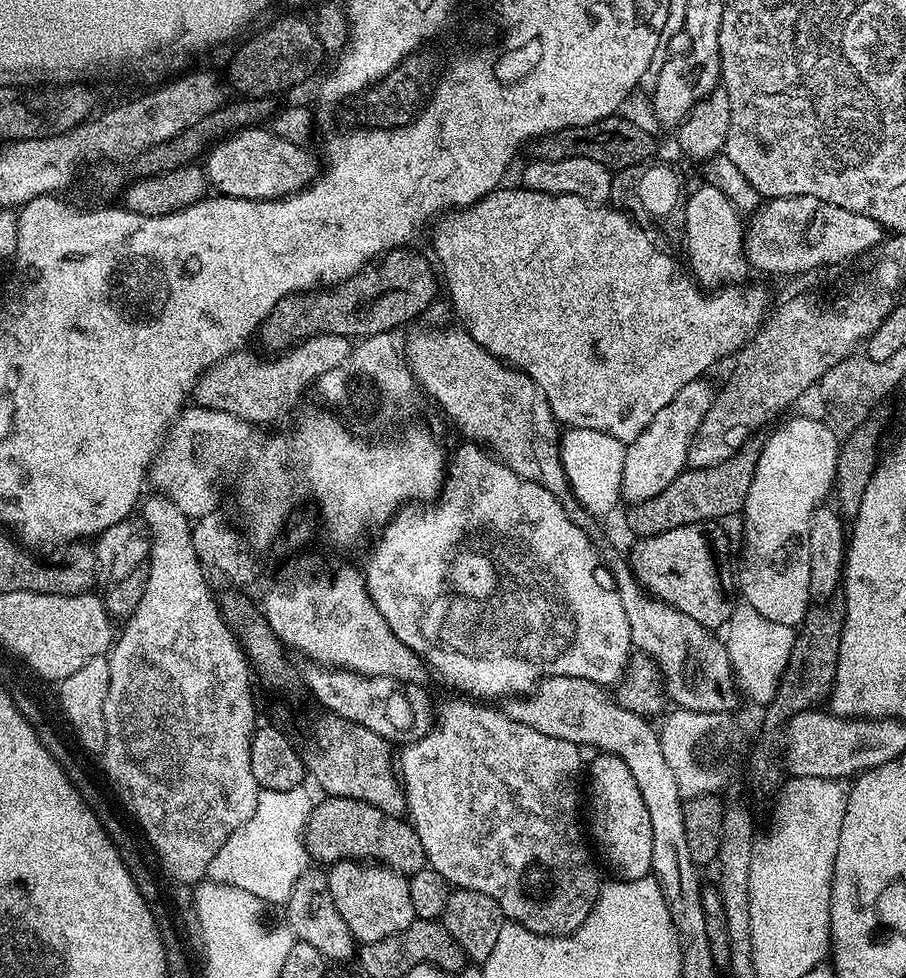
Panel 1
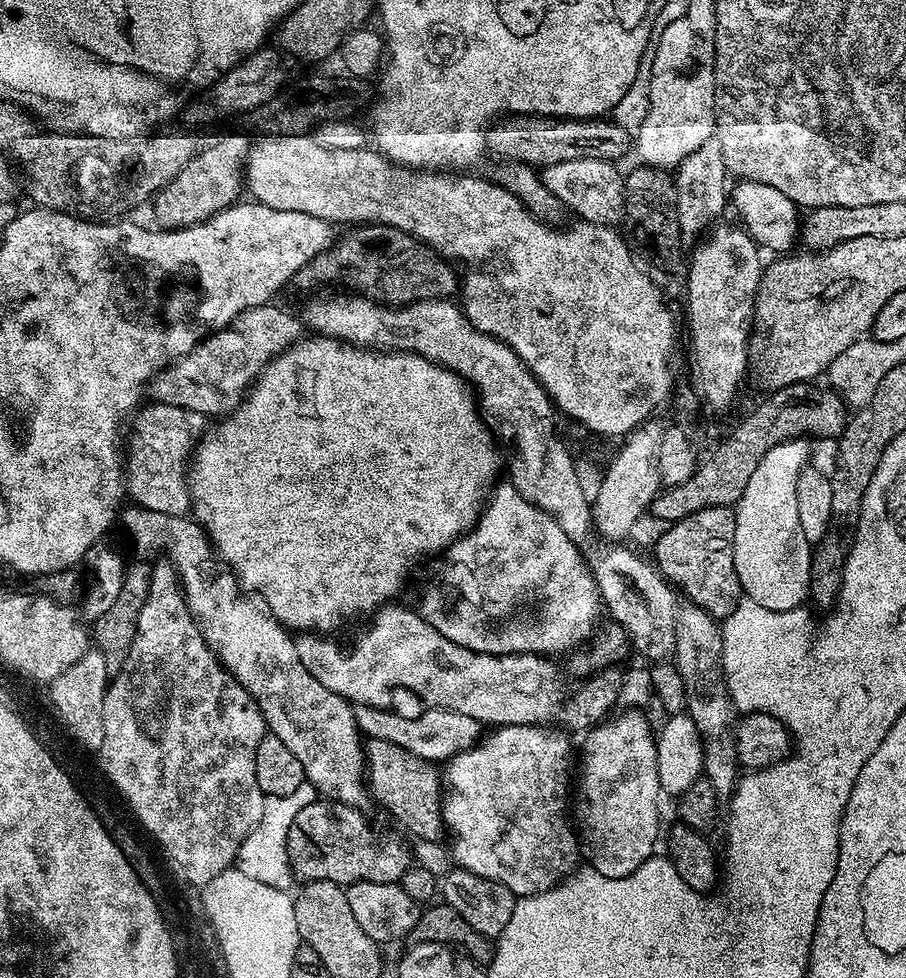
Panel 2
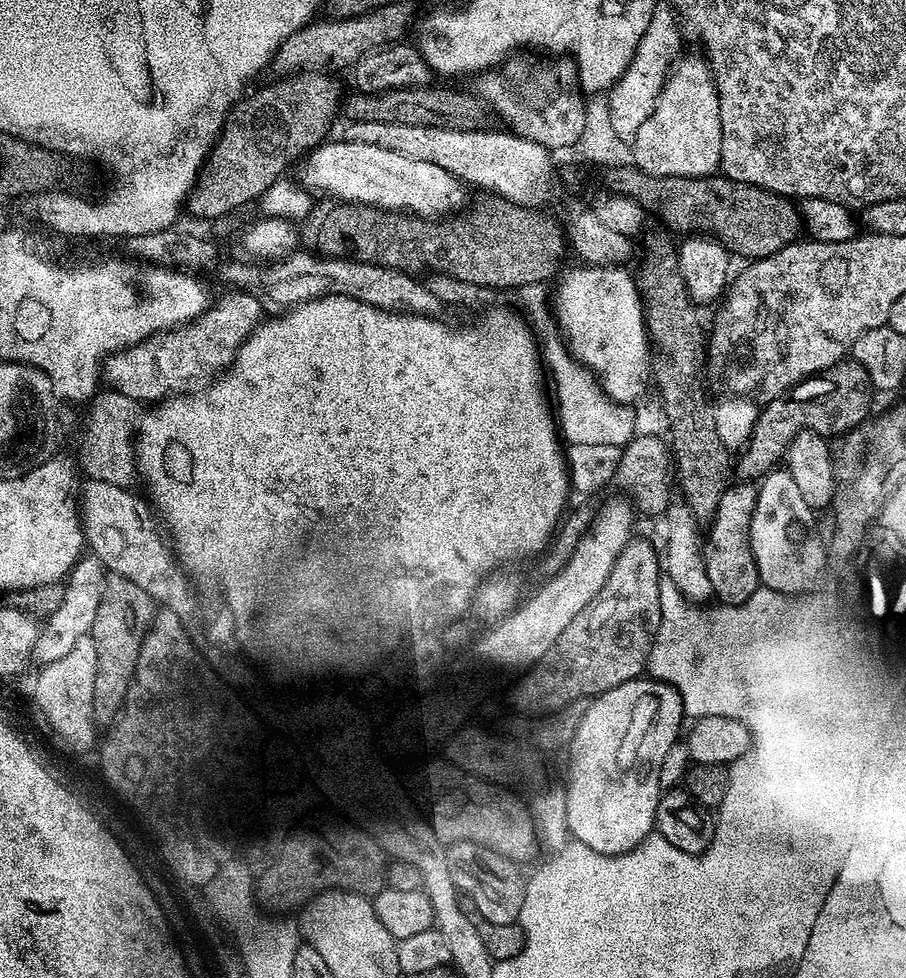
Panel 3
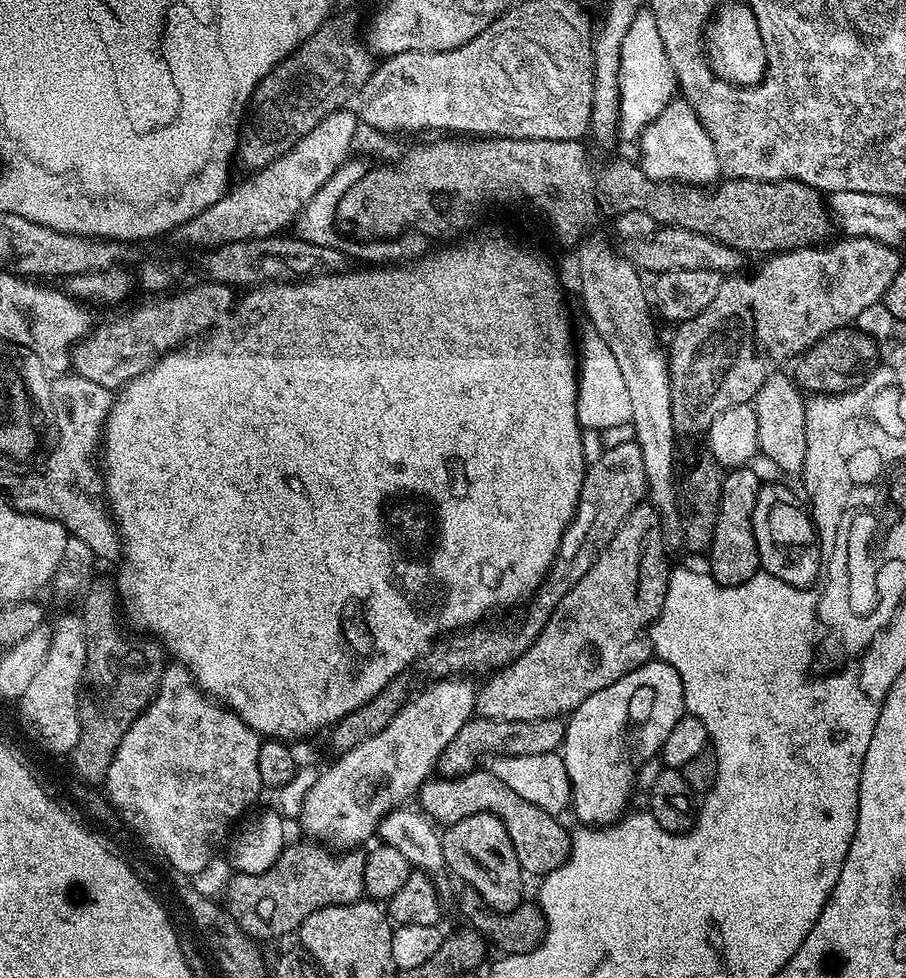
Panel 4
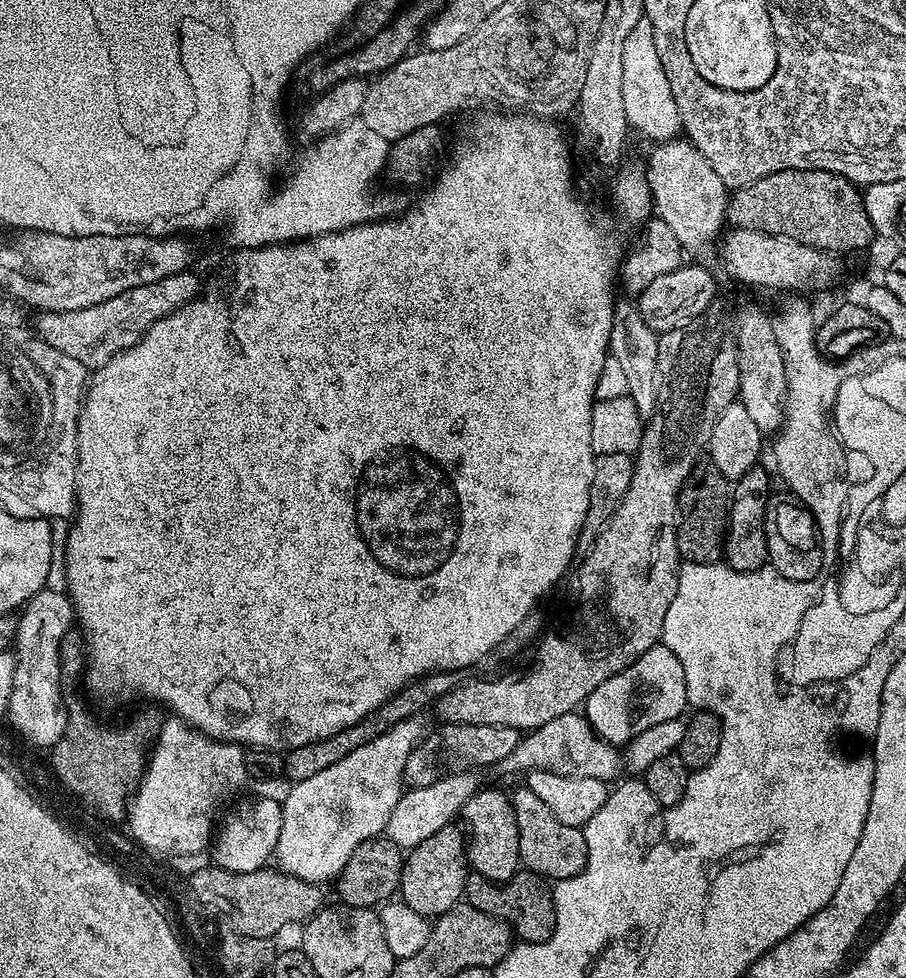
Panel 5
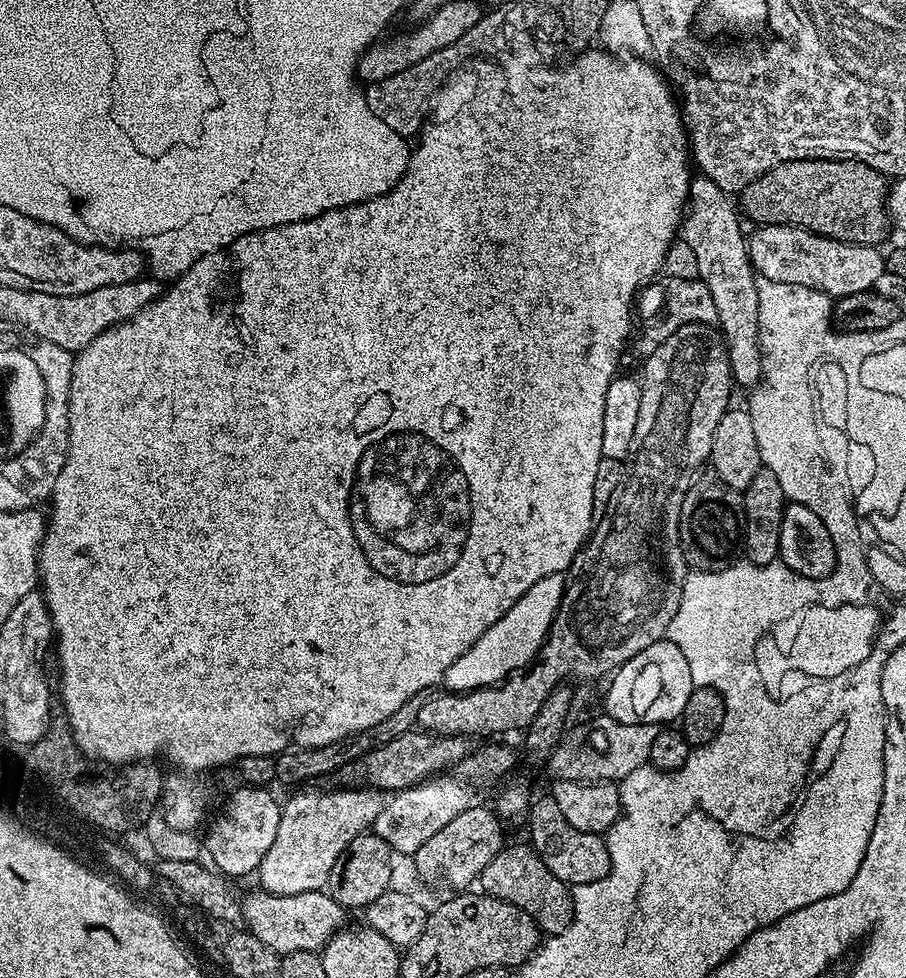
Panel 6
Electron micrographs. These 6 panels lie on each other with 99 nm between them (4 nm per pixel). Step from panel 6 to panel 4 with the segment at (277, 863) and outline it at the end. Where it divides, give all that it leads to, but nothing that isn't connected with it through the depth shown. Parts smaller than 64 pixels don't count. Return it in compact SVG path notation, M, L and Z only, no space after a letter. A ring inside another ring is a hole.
M449 678L431 684L426 690L416 693L398 714L394 714L390 726L366 742L358 742L354 750L341 752L336 761L313 782L300 804L300 824L304 827L305 837L319 842L332 850L352 850L364 846L371 836L377 835L380 822L392 811L405 803L407 796L415 797L426 781L433 775L438 758L446 746L462 730L462 726L473 719L476 711L477 685L468 678Z

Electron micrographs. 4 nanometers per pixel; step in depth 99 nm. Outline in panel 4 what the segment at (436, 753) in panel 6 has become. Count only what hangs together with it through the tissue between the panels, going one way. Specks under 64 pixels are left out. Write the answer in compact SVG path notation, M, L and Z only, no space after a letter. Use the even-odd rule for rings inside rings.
M476 716L468 720L454 734L450 746L442 750L438 758L435 771L441 777L465 776L468 772L477 771L480 759L493 756L521 756L522 754L542 754L547 757L548 753L557 751L564 743L565 721L560 718L546 718L534 722L506 722L495 720L485 716Z

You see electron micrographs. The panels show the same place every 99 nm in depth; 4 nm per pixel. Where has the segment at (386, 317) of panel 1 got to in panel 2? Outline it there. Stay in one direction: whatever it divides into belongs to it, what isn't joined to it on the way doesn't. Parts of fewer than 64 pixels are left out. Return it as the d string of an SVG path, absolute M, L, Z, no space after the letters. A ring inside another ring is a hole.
M362 224L353 227L344 237L337 239L331 248L318 253L309 264L300 271L298 283L308 288L317 280L324 284L329 280L332 284L345 284L345 289L355 290L371 300L379 301L383 305L405 305L419 300L438 299L447 300L455 297L458 292L458 272L449 261L439 252L429 248L421 240L416 240L408 232L391 228L388 224Z

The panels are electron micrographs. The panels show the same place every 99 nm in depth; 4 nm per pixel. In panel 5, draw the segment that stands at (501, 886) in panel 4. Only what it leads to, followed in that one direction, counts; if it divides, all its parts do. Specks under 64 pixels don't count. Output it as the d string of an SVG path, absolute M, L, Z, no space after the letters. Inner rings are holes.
M483 787L467 800L460 816L467 828L466 851L471 869L496 883L504 883L516 875L521 862L517 815L511 797L496 788Z

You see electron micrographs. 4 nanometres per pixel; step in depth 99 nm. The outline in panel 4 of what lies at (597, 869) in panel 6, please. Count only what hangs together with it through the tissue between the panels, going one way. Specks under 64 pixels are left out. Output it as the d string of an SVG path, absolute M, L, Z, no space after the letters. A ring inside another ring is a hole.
M487 770L468 772L465 776L429 779L418 793L419 800L421 804L419 807L424 815L440 826L454 824L468 815L483 812L496 815L506 828L517 860L529 877L530 875L536 876L535 878L549 876L565 864L572 849L569 829L564 829L557 817L546 810L538 810L538 806L526 802L526 798L514 794L510 786L498 782L498 778L494 778L492 772Z

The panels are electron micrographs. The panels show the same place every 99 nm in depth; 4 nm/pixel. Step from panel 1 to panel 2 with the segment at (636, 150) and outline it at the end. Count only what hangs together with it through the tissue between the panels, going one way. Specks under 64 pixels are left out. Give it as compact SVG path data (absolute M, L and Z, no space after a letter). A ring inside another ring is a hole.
M512 114L493 123L487 133L486 148L491 155L493 152L496 156L502 156L503 161L530 164L538 170L554 166L554 162L570 162L579 156L620 162L630 152L630 133L611 118L569 120Z

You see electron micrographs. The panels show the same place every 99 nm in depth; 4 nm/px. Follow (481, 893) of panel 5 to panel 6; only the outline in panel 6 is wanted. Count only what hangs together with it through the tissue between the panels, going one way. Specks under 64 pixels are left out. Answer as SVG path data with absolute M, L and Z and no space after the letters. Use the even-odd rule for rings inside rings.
M527 843L524 844L500 849L490 866L486 866L486 870L480 872L479 891L502 902L510 902L518 906L518 910L526 910L526 914L530 914L530 918L540 927L545 937L557 936L562 934L562 930L566 930L566 926L572 921L569 885L563 884L558 877L550 874L550 870L546 870L546 862L542 862L536 849Z

